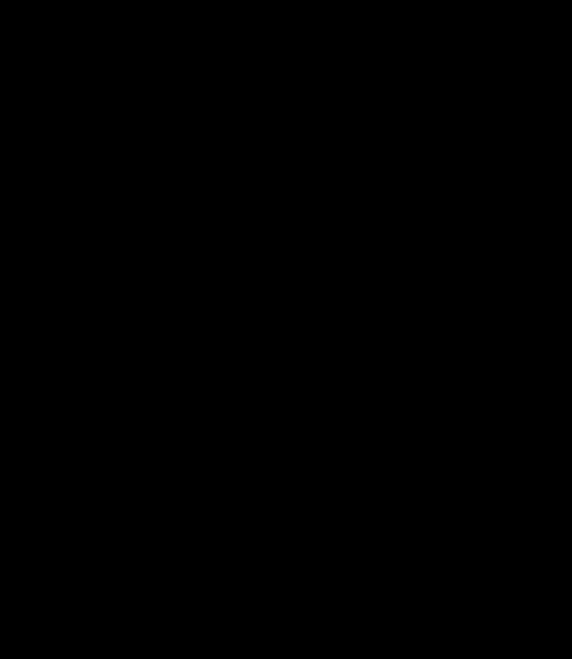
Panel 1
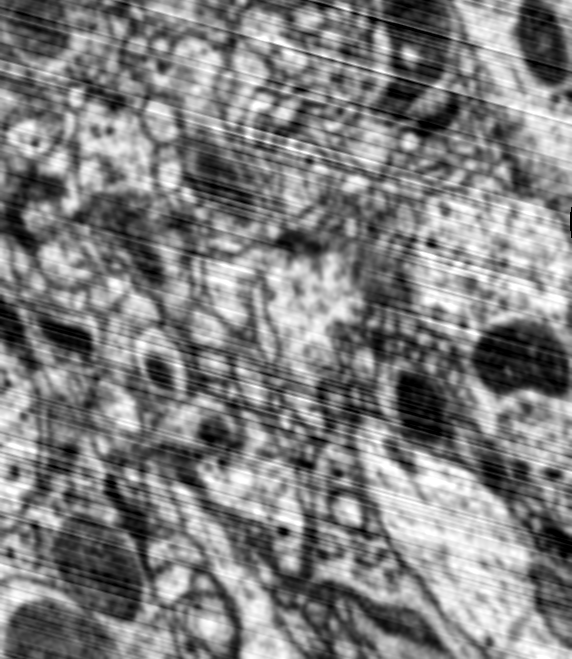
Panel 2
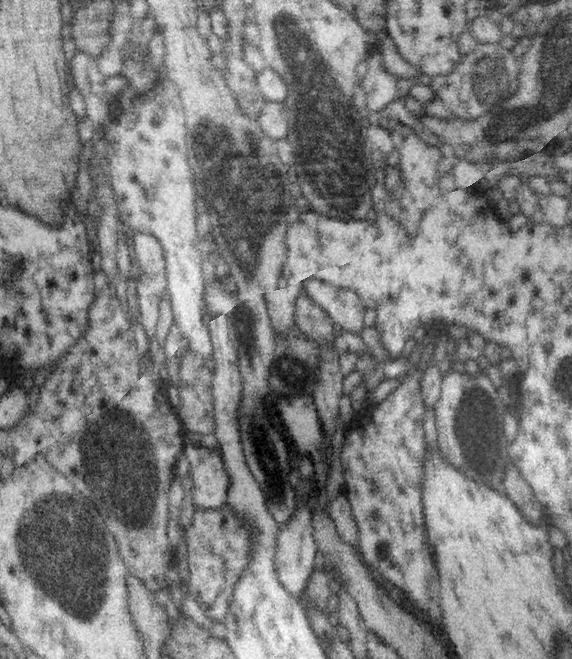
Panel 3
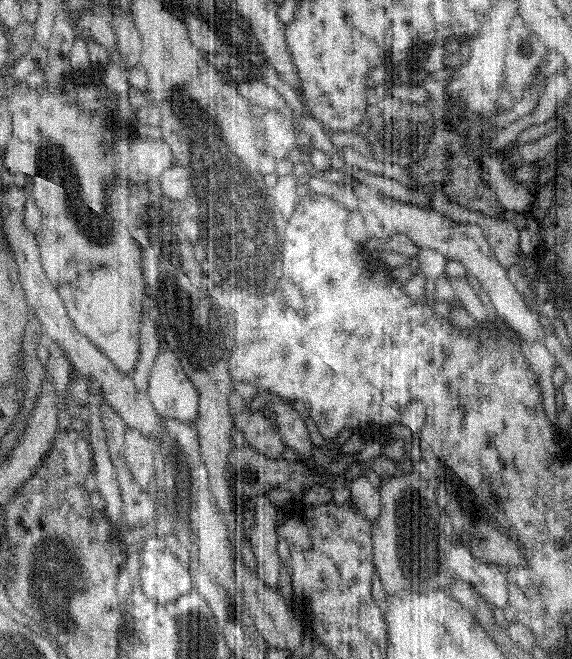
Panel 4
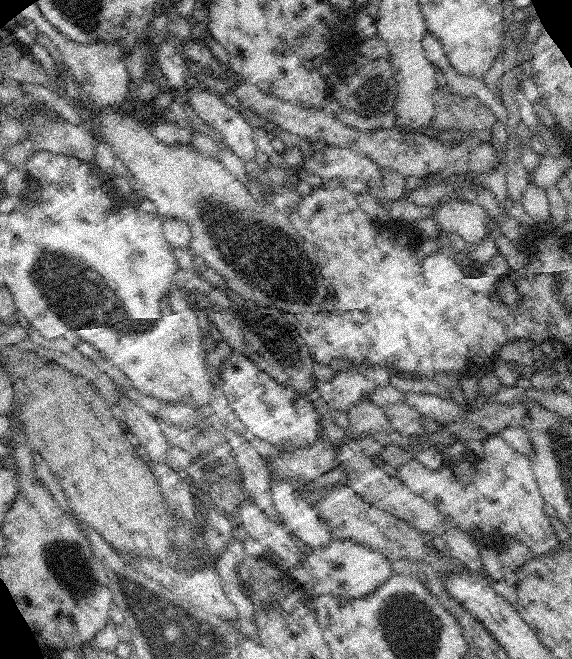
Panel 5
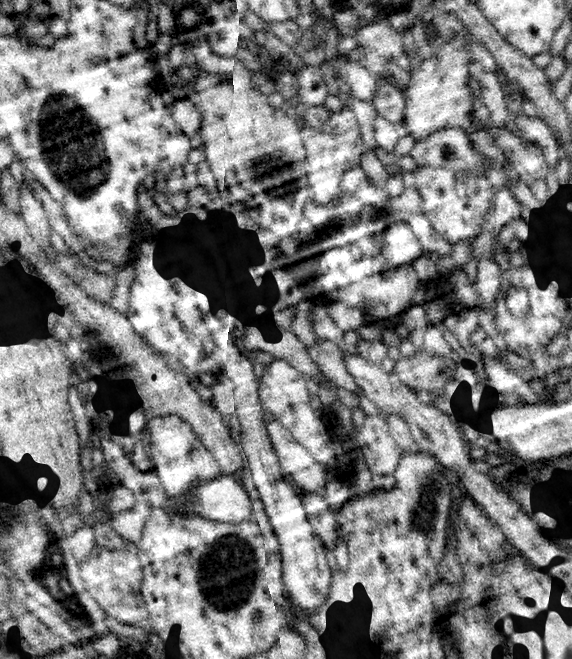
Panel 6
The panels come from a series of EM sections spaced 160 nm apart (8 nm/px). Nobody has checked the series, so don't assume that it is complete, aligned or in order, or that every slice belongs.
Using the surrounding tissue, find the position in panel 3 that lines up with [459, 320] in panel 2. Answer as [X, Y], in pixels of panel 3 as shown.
[541, 340]

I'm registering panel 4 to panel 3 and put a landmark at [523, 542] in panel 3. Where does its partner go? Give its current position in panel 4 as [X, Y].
[470, 628]

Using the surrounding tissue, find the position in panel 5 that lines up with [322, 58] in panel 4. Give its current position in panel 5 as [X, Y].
[260, 65]

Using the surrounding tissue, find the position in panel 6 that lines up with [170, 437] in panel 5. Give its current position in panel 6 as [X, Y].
[76, 312]

